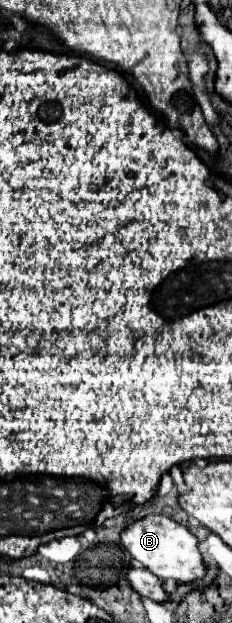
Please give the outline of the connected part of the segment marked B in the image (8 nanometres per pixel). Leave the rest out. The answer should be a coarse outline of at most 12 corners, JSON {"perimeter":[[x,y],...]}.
{"perimeter":[[165,515],[121,531],[121,543],[161,579],[205,575],[197,537]]}

